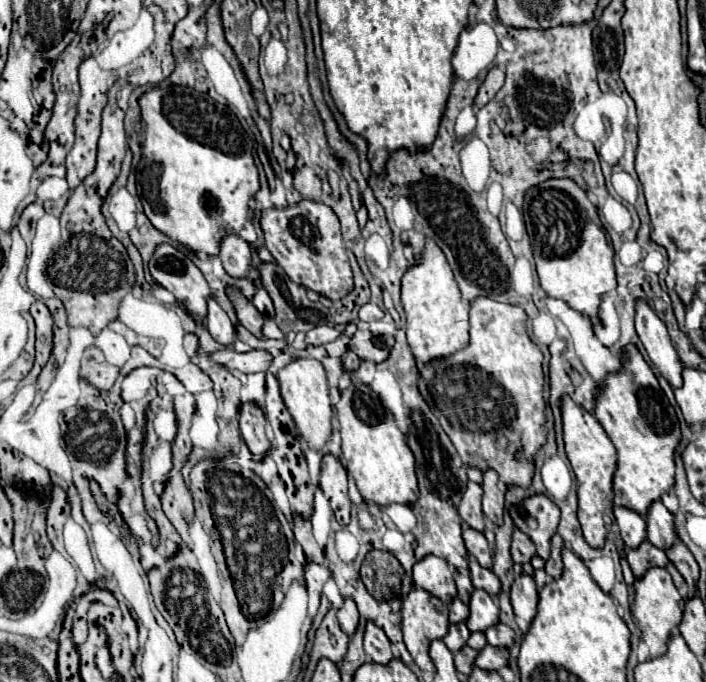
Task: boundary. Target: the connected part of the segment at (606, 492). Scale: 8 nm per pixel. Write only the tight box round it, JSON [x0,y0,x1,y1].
[561,396,617,548]

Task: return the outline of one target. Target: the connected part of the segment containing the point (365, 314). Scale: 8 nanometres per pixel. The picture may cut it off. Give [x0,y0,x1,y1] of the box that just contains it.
[359,302,383,322]

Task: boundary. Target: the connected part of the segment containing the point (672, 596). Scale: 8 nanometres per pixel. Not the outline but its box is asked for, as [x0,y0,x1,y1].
[631,568,685,656]

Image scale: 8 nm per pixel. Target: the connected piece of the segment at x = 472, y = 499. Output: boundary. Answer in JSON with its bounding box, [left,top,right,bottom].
[459,482,485,532]

